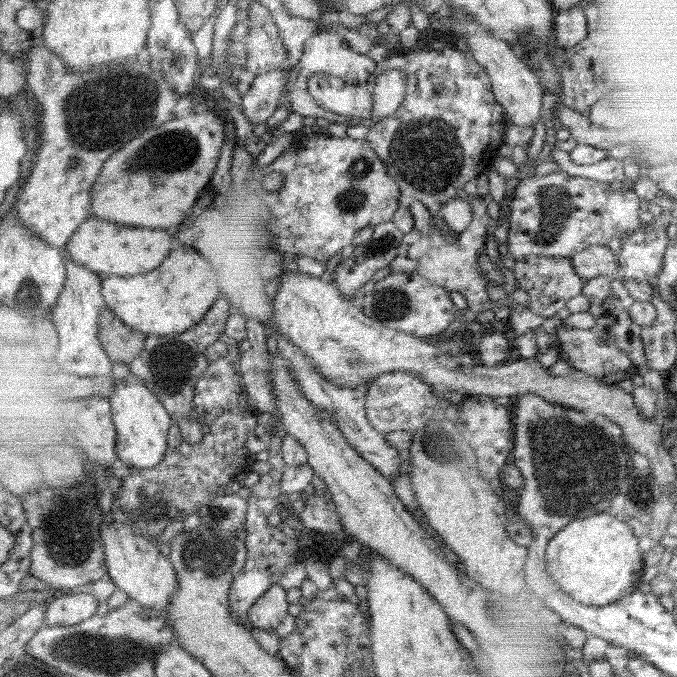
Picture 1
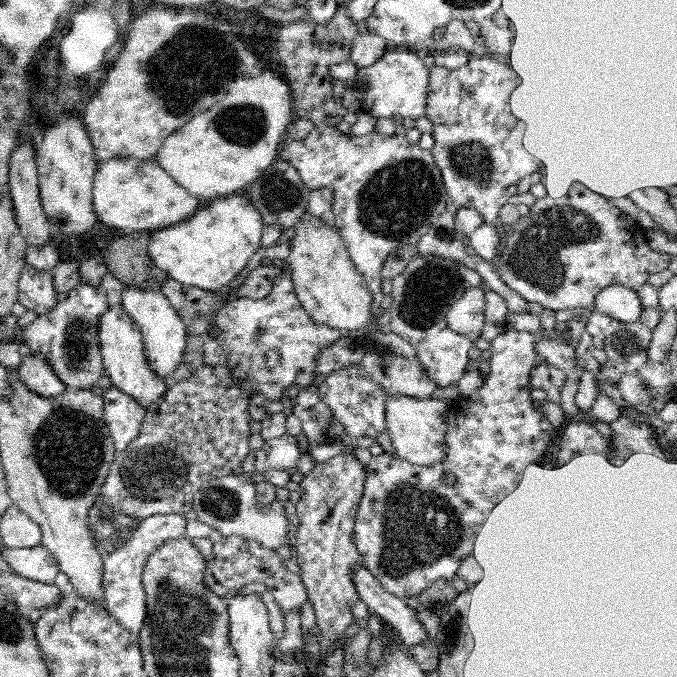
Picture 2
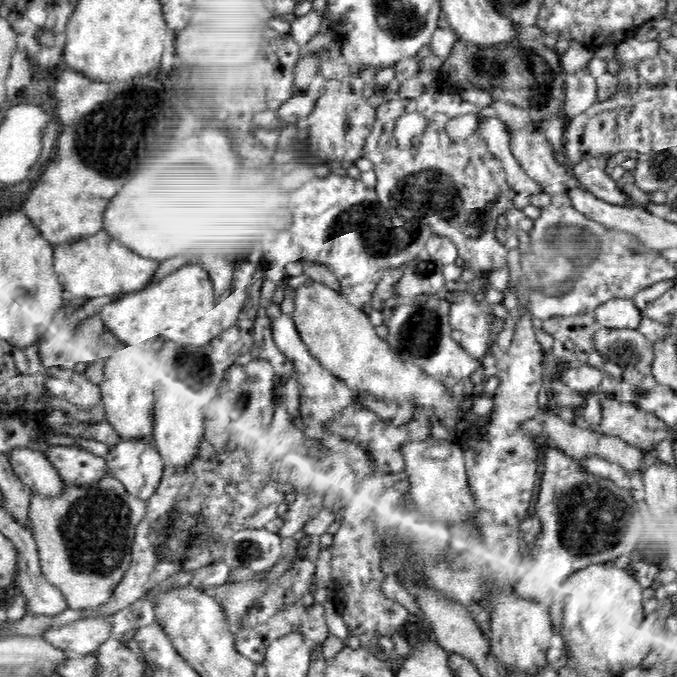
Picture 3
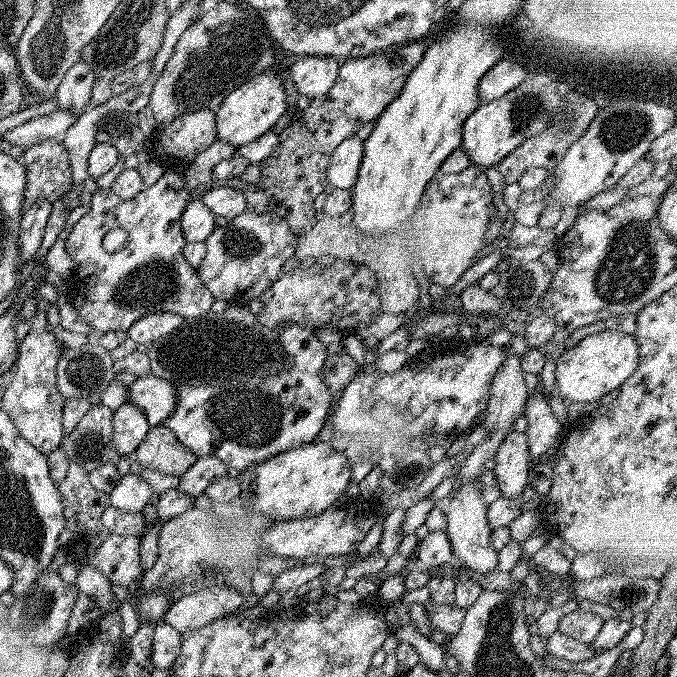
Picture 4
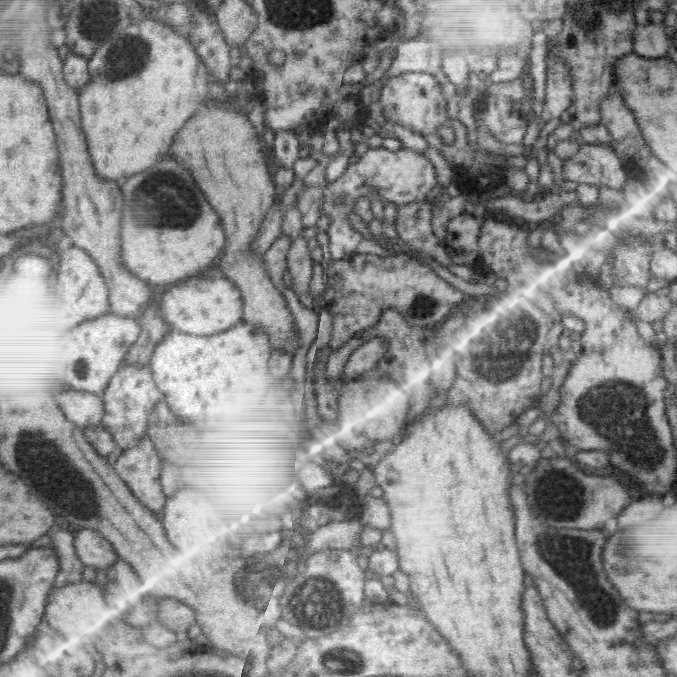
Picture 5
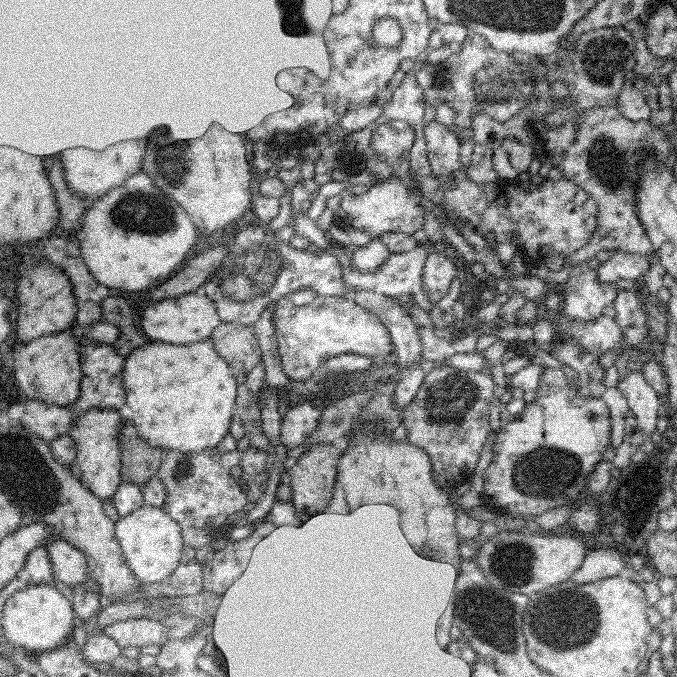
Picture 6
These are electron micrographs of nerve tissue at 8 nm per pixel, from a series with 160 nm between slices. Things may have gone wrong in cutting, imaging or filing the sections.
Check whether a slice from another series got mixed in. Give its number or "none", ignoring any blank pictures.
4

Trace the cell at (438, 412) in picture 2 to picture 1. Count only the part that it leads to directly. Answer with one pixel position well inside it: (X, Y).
(444, 474)

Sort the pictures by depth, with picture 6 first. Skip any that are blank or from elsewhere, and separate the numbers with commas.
6, 5, 1, 3, 2

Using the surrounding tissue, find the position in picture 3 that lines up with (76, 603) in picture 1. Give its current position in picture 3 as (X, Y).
(98, 628)

